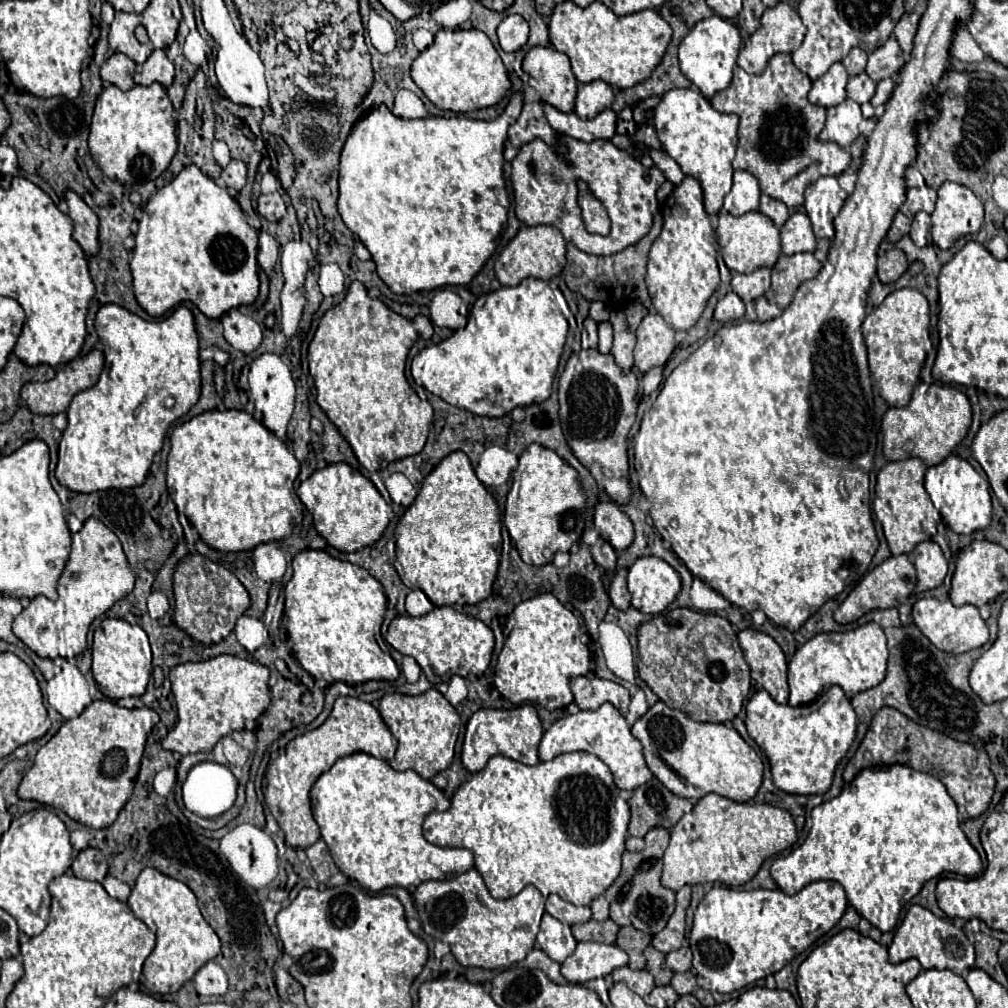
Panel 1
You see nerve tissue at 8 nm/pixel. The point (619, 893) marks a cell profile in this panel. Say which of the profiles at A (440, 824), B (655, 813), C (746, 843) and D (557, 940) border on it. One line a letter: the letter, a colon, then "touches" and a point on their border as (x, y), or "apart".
A: touches (618, 875)
B: touches (654, 827)
C: touches (663, 865)
D: apart

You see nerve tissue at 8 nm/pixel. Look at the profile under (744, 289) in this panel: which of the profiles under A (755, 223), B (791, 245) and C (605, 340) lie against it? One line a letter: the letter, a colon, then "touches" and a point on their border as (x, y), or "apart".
A: touches (753, 270)
B: apart
C: apart

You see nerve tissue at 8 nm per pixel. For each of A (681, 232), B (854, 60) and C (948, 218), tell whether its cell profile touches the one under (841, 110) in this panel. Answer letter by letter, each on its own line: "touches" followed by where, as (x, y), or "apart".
A: apart
B: apart
C: apart

